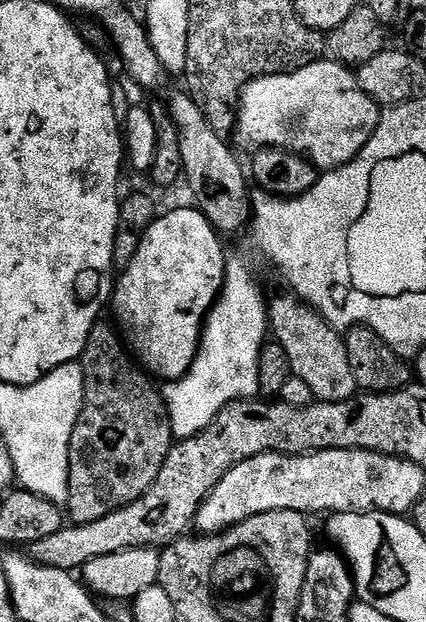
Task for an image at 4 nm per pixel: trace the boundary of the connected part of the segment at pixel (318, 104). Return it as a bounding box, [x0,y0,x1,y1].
[235,58,382,170]

